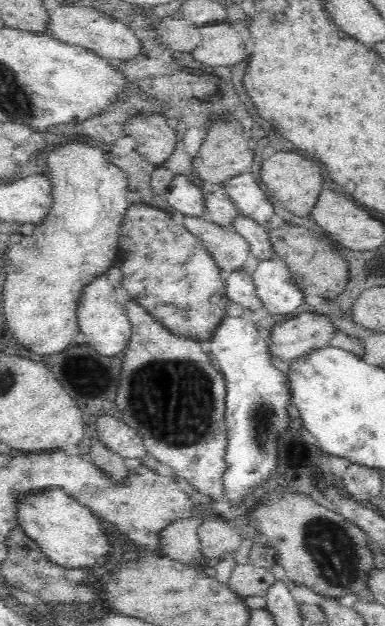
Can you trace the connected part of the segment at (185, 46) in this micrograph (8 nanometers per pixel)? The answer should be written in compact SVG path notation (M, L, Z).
M164 17L157 26L157 38L167 48L180 53L190 53L201 42L200 27L189 19Z

